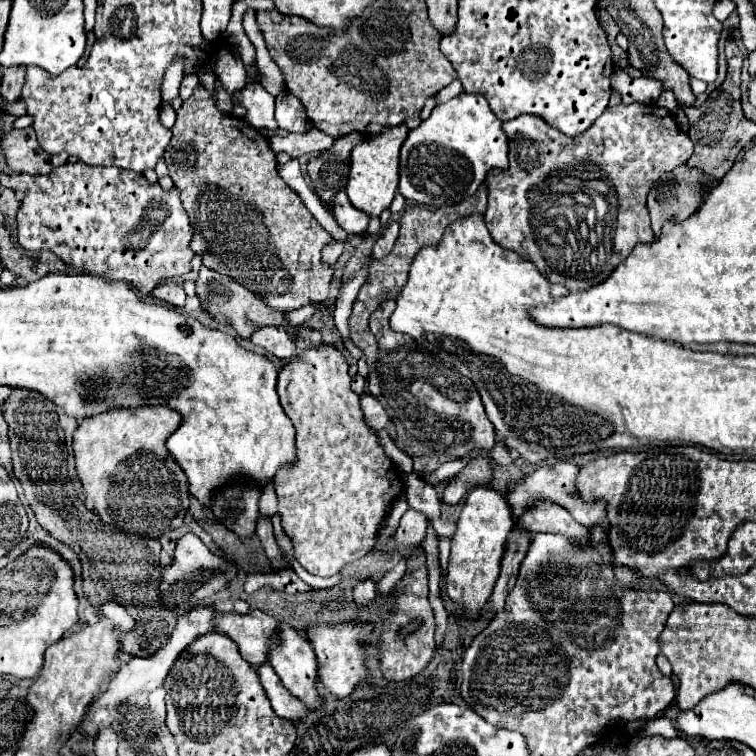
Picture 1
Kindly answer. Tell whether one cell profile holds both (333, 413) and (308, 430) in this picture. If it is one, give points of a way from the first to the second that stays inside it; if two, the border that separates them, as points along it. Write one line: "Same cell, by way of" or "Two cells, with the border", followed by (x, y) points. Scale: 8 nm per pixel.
Same cell, by way of (305, 426)

